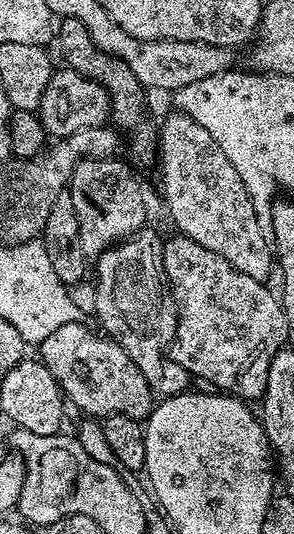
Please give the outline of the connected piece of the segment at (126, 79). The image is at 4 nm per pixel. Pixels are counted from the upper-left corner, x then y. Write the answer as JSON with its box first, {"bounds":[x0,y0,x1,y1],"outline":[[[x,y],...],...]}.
{"bounds":[58,18,158,165],"outline":[[[63,18],[59,21],[58,44],[59,40],[60,52],[64,55],[63,63],[78,74],[98,82],[106,90],[112,107],[111,123],[126,134],[127,147],[128,144],[132,147],[131,159],[137,165],[155,165],[158,160],[158,128],[155,123],[152,125],[148,121],[150,111],[145,96],[146,89],[138,82],[138,78],[134,78],[134,70],[130,70],[130,66],[126,66],[122,58],[114,58],[114,54],[108,54],[106,50],[99,48],[94,38],[90,38],[90,30],[86,30],[86,26],[78,22],[78,18]]]}

